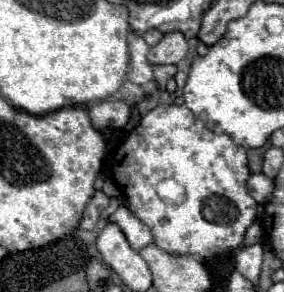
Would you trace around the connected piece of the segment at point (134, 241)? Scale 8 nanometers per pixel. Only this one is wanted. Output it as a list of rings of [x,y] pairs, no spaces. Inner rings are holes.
[[[120,206],[112,216],[110,216],[110,222],[118,224],[120,230],[124,232],[128,244],[134,248],[134,250],[142,250],[144,246],[152,244],[152,234],[150,234],[150,228],[146,224],[142,224],[140,220],[136,220],[136,216],[132,216],[132,212],[126,208],[126,206]]]

